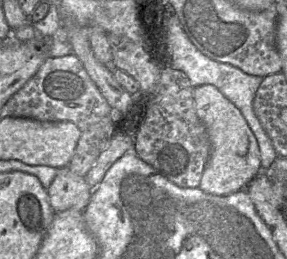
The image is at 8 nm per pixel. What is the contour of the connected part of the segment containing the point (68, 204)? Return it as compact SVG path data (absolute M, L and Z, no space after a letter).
M63 167L59 169L47 190L47 194L54 212L84 211L92 191L85 177L75 174L68 167Z

